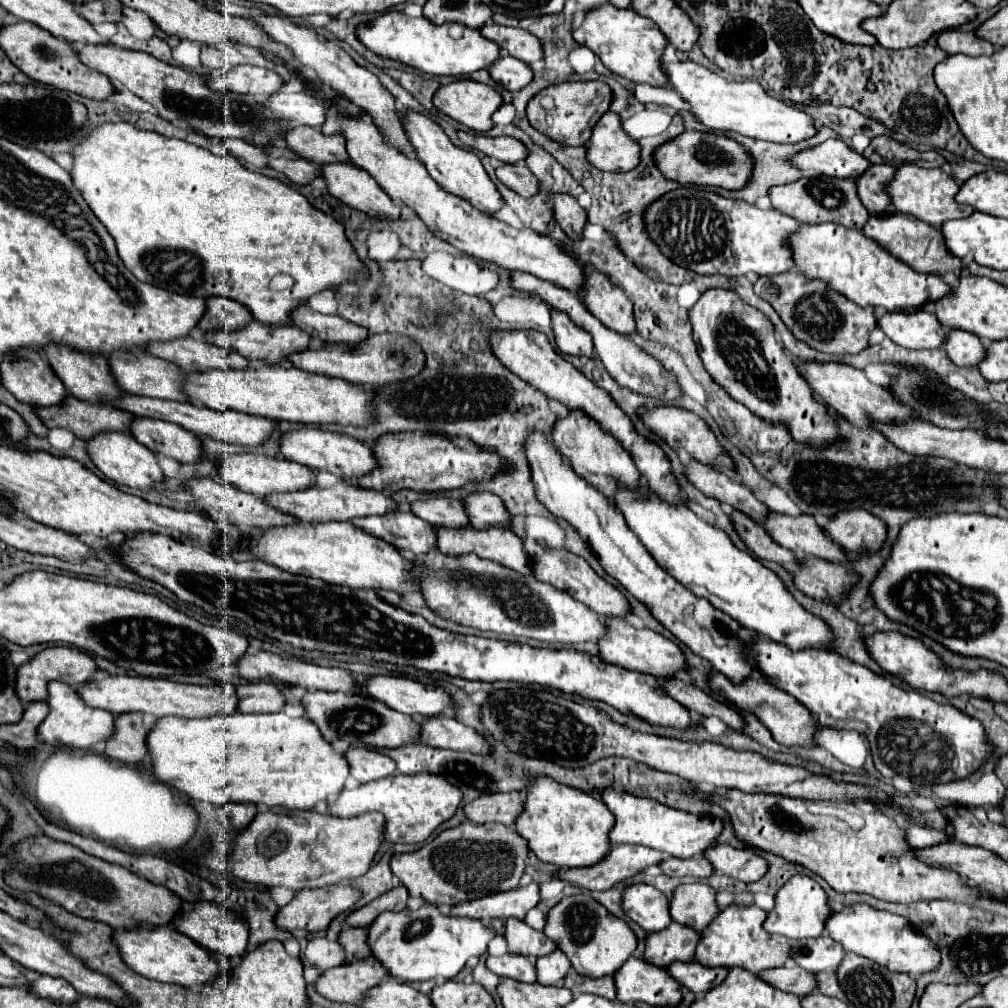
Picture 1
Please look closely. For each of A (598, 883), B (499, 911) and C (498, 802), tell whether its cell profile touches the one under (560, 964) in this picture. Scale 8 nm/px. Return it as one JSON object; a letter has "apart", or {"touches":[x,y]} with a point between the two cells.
{"A":"apart","B":"apart","C":"apart"}

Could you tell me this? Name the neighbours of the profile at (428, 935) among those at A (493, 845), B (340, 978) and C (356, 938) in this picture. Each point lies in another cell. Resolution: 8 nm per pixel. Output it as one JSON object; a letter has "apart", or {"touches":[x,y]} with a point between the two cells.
{"A":{"touches":[433,904]},"B":{"touches":[382,965]},"C":{"touches":[368,942]}}

